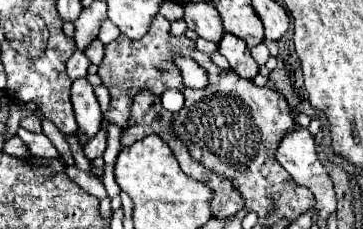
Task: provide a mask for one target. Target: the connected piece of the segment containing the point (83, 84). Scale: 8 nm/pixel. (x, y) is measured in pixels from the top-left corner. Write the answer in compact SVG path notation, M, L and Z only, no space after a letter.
M79 77L73 81L71 103L75 106L74 113L77 123L79 123L79 131L83 131L87 137L93 137L101 129L103 113L99 109L95 91L93 91L91 83L87 81L87 77Z

